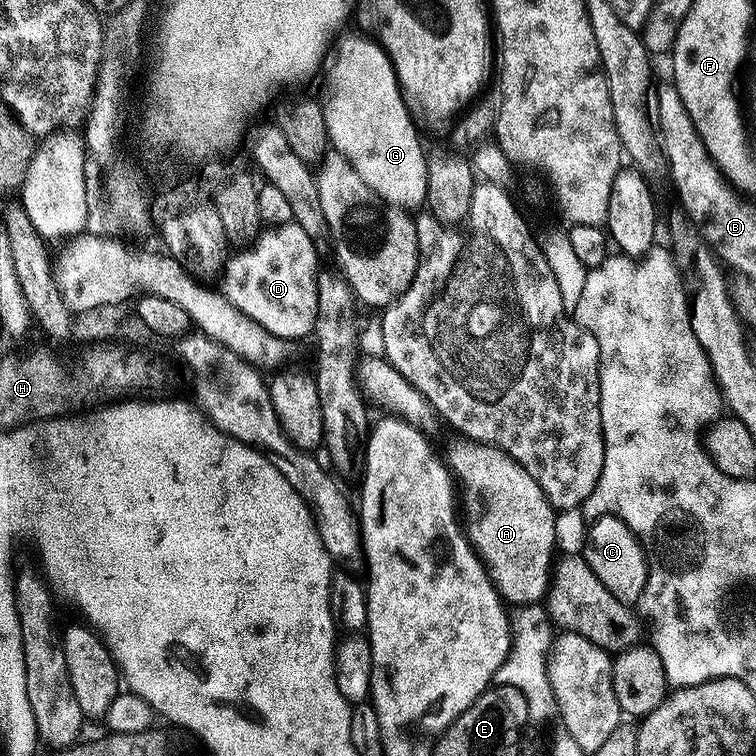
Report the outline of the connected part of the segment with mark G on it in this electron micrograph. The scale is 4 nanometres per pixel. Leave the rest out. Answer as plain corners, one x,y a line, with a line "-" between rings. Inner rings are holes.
348,36
339,41
331,57
332,69
328,72
328,89
322,97
326,130
329,145
340,152
358,170
358,178
378,194
390,206
411,210
425,203
428,198
428,161
424,148
420,145
420,136
416,133
417,121
404,105
404,95
400,93
400,84
396,81
396,72
388,53
380,47
375,39
367,40
364,36

